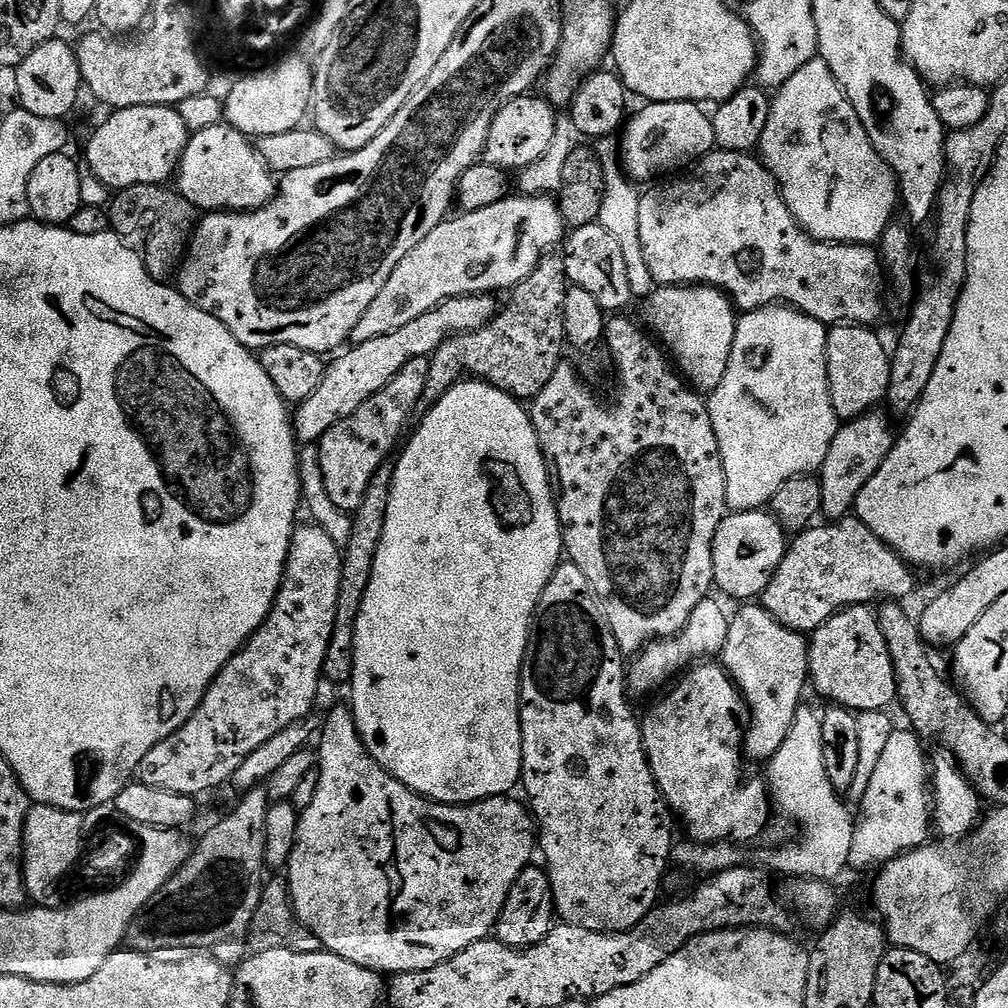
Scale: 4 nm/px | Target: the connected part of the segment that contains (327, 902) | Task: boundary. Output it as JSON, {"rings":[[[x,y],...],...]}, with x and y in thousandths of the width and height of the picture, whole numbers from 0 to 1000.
{"rings":[[[345,700],[333,702],[325,711],[320,711],[315,734],[315,784],[312,784],[312,796],[308,796],[308,800],[304,800],[298,806],[292,843],[284,862],[290,902],[298,914],[317,932],[318,938],[324,943],[335,946],[335,950],[343,950],[343,954],[351,954],[355,958],[367,961],[368,964],[378,966],[427,962],[448,952],[450,946],[462,942],[462,938],[485,932],[486,926],[492,920],[494,907],[498,907],[498,899],[502,899],[506,879],[510,879],[510,875],[514,875],[514,867],[518,867],[518,863],[529,856],[528,841],[530,845],[534,833],[529,822],[528,825],[524,822],[525,811],[522,809],[521,799],[516,799],[504,790],[487,790],[484,794],[471,794],[468,798],[434,798],[431,794],[408,786],[402,778],[392,774],[382,762],[375,760],[370,750],[366,750],[353,723],[349,703]]]}

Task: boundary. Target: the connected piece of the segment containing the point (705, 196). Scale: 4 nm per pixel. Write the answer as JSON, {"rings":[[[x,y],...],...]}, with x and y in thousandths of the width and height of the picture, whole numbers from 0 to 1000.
{"rings":[[[707,149],[701,151],[699,155],[694,156],[693,159],[689,160],[686,165],[678,168],[674,173],[668,174],[666,177],[656,178],[654,181],[647,181],[642,184],[643,188],[638,188],[637,193],[635,195],[635,203],[633,204],[633,236],[637,242],[637,252],[641,256],[641,264],[645,268],[648,279],[655,284],[701,284],[703,286],[711,286],[714,290],[717,290],[719,294],[726,300],[731,307],[734,306],[735,311],[738,312],[750,312],[753,311],[754,307],[761,306],[763,304],[778,303],[783,307],[789,308],[796,311],[799,315],[804,317],[811,317],[816,321],[822,323],[832,323],[835,321],[852,321],[854,323],[869,323],[869,320],[873,317],[873,313],[877,310],[877,290],[873,287],[873,278],[878,277],[879,271],[875,265],[875,259],[873,257],[872,249],[868,245],[859,242],[839,242],[836,240],[818,240],[815,238],[808,238],[805,234],[799,230],[793,222],[791,222],[790,217],[784,212],[784,208],[780,204],[780,200],[774,194],[774,185],[770,182],[770,178],[766,176],[766,172],[762,170],[761,166],[749,154],[740,151],[716,151],[713,149]]]}

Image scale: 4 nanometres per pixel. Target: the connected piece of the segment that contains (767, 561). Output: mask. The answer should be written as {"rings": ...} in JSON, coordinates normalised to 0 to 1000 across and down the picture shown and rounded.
{"rings":[[[727,507],[719,511],[706,538],[706,573],[709,582],[727,591],[730,597],[746,597],[757,592],[764,573],[768,573],[776,558],[779,543],[780,529],[761,507]]]}

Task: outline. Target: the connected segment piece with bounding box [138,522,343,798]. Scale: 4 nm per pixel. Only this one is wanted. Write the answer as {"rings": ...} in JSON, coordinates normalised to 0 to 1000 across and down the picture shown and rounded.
{"rings":[[[309,518],[299,519],[295,523],[290,529],[286,556],[282,560],[282,575],[268,609],[238,647],[232,649],[232,653],[228,653],[228,657],[224,657],[224,661],[214,670],[190,711],[173,728],[169,728],[169,732],[157,736],[157,740],[153,740],[145,752],[141,752],[137,763],[138,777],[153,780],[153,784],[169,784],[173,788],[198,792],[201,786],[209,782],[218,782],[222,777],[225,779],[236,760],[252,744],[311,705],[310,697],[319,678],[321,654],[331,625],[339,562],[338,541],[333,540],[323,526]]]}

